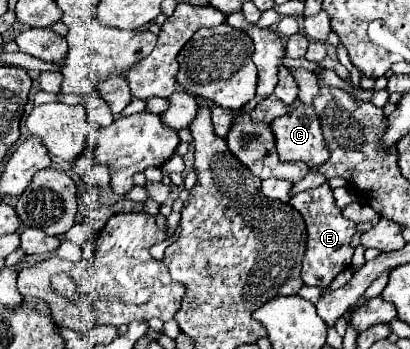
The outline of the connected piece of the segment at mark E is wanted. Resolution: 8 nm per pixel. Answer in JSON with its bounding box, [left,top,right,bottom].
[290,184,356,288]

